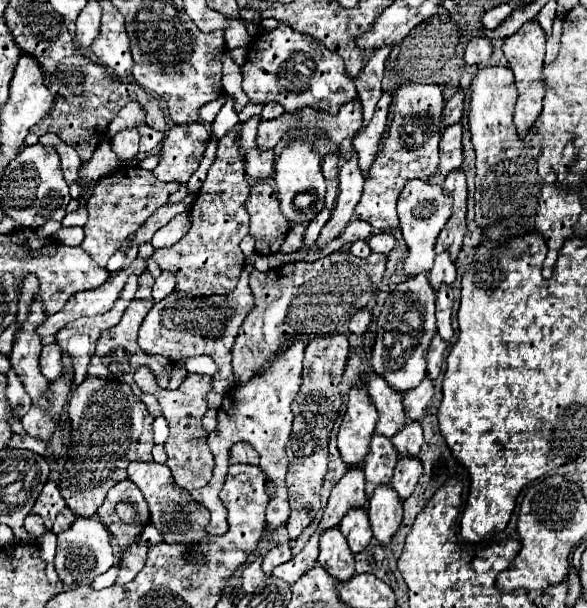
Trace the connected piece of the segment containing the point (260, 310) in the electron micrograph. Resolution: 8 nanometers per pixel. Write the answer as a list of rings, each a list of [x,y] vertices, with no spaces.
[[[332,252],[330,256],[324,256],[314,262],[294,262],[294,264],[284,264],[280,268],[272,268],[268,272],[252,270],[250,272],[250,288],[256,298],[254,310],[246,316],[244,324],[240,326],[240,332],[236,336],[234,348],[232,348],[232,368],[234,368],[234,384],[240,386],[246,380],[250,380],[254,374],[260,372],[260,368],[266,366],[276,354],[282,350],[282,346],[296,338],[296,336],[324,336],[324,334],[334,334],[342,326],[348,324],[348,318],[356,312],[366,308],[376,292],[378,286],[384,278],[386,270],[386,260],[388,254],[370,254],[368,258],[356,258],[350,252]]]

